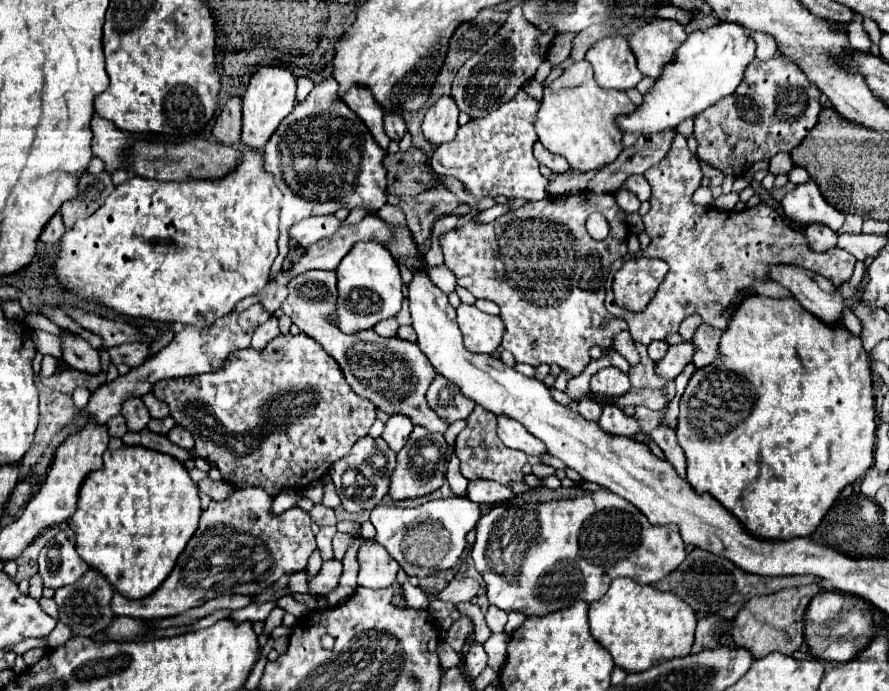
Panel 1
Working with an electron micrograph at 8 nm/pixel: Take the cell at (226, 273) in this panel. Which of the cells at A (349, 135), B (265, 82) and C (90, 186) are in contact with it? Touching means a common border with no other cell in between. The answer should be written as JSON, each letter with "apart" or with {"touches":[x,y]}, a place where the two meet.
{"A":{"touches":[278,188]},"B":{"touches":[250,146]},"C":{"touches":[93,212]}}

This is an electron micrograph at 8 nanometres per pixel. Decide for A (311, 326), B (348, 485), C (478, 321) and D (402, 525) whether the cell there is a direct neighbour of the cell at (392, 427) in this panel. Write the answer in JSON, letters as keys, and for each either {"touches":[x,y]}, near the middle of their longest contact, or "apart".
{"A":{"touches":[406,416]},"B":{"touches":[387,444]},"C":"apart","D":"apart"}

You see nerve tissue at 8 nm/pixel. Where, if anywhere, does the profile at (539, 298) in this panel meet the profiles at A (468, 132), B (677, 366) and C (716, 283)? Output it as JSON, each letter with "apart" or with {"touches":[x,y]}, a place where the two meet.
{"A":{"touches":[537,200]},"B":"apart","C":{"touches":[605,296]}}

